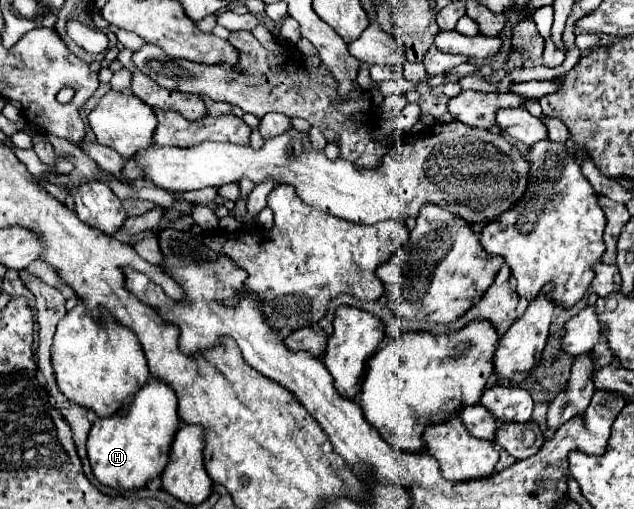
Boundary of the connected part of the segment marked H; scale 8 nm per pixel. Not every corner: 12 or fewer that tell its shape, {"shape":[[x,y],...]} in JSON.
{"shape":[[149,379],[89,431],[95,479],[135,491],[161,475],[177,397]]}

